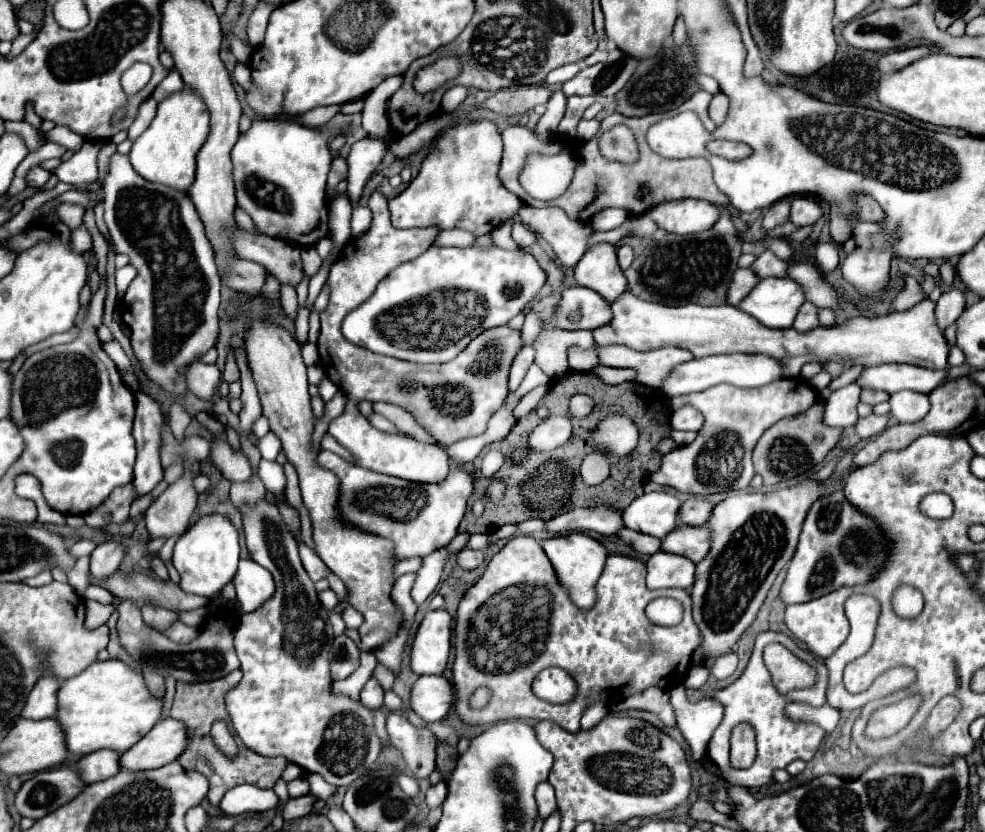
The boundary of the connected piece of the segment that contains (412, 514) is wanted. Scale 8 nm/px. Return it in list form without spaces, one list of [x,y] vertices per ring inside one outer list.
[[[321,451],[319,463],[331,471],[343,471],[343,475],[337,475],[340,481],[338,509],[341,517],[369,533],[393,539],[397,561],[415,555],[425,557],[445,547],[457,535],[467,497],[473,491],[473,475],[459,467],[451,467],[443,483],[423,485],[355,467],[331,451]]]

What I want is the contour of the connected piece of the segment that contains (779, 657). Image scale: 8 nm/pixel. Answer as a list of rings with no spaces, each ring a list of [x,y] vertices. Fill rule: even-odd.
[[[779,643],[769,645],[765,653],[765,665],[769,667],[773,684],[780,693],[813,687],[817,681],[817,671]]]

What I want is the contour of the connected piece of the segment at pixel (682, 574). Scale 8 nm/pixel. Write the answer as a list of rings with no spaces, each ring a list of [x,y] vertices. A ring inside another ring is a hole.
[[[657,551],[647,559],[647,587],[665,589],[679,587],[689,589],[695,579],[695,563],[687,557]]]

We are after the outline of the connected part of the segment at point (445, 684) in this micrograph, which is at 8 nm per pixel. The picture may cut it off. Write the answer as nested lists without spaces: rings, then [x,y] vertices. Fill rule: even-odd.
[[[443,675],[419,677],[411,691],[411,709],[423,721],[443,721],[455,703],[453,685]]]

